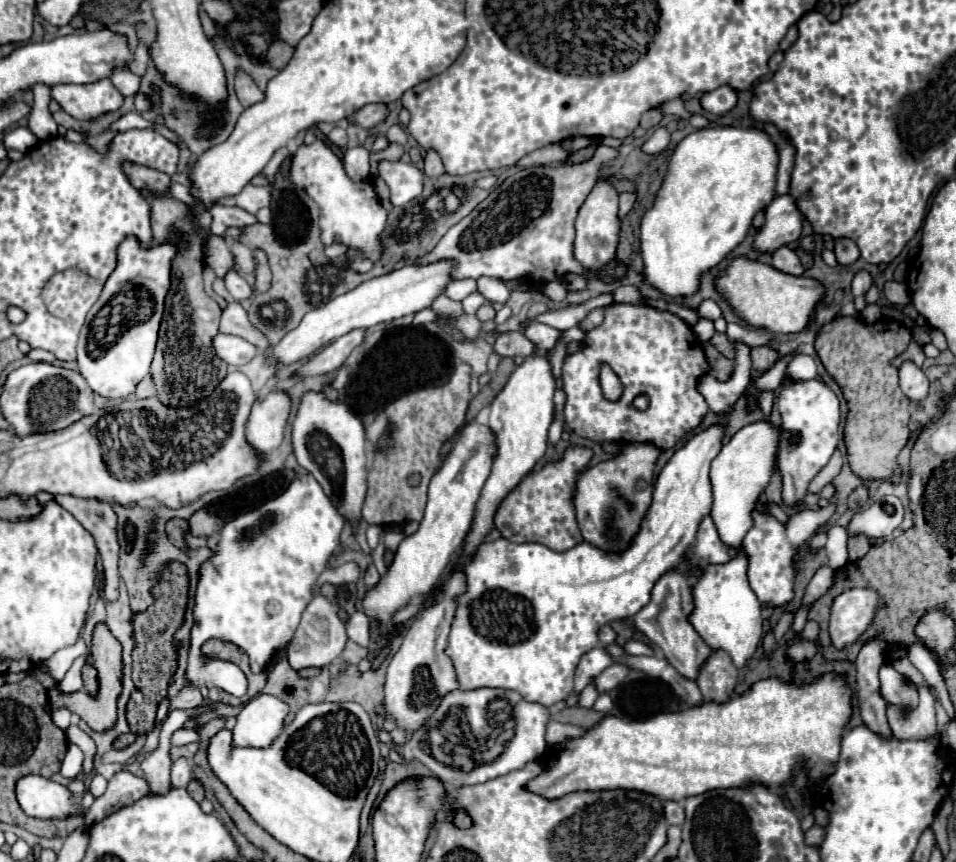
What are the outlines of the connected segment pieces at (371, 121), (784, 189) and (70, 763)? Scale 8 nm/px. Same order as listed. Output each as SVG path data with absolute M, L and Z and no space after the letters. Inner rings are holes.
M367 104L355 114L355 122L363 128L373 128L381 122L385 122L389 116L389 110L385 104Z
M772 123L762 125L763 130L769 134L769 137L778 148L779 164L777 171L777 196L787 194L789 192L791 172L795 160L795 148L781 136L781 133Z
M71 744L67 750L67 756L63 760L63 766L61 766L61 774L65 778L75 778L81 772L81 764L83 764L83 752L79 746Z

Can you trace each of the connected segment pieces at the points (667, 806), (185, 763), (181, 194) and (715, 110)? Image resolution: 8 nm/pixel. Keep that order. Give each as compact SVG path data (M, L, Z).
M663 802L663 814L667 824L681 824L685 820L685 812L683 806L679 802Z
M179 758L177 762L173 762L173 770L171 770L171 786L173 788L187 788L189 780L191 780L191 770L193 770L193 762Z
M171 184L169 186L169 190L167 190L167 194L171 196L171 198L177 198L177 200L181 200L181 202L193 202L191 198L191 194L189 194L189 188L187 186L183 186L183 184Z
M721 86L721 88L713 90L713 92L705 92L699 102L701 102L703 110L721 116L721 114L729 112L729 110L735 106L737 94L735 94L735 90L729 88L729 86Z

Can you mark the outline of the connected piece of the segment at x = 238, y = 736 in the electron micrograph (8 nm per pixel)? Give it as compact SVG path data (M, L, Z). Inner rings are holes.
M261 694L247 702L237 716L237 726L233 728L235 746L269 748L273 740L281 734L285 718L289 716L289 704L271 694Z

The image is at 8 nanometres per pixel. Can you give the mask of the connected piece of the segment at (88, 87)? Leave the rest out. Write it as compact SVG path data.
M101 78L93 84L59 84L51 90L51 96L67 114L89 122L119 110L125 100L109 78Z

